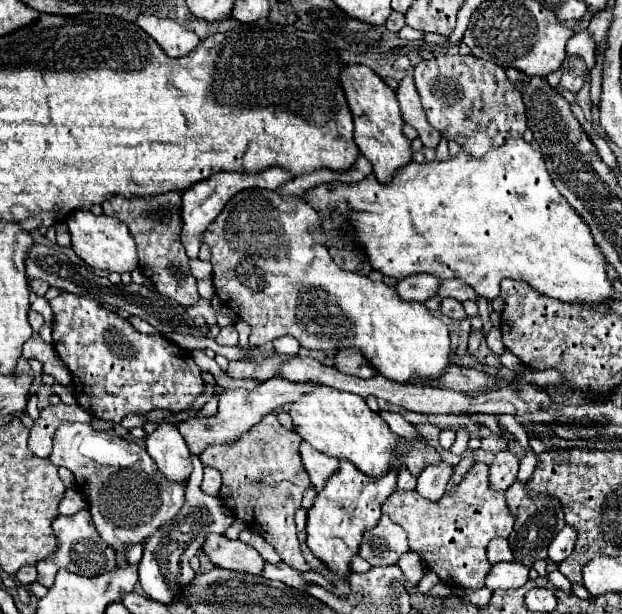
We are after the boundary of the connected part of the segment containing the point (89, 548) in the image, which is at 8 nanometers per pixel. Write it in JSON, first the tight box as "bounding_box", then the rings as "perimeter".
{"bounding_box":[35,510,115,588],"perimeter":[[[79,510],[73,516],[59,516],[53,522],[53,530],[55,530],[55,534],[59,538],[59,550],[51,558],[41,560],[41,562],[35,564],[35,568],[39,572],[37,582],[43,584],[45,588],[51,588],[53,578],[55,578],[59,568],[67,568],[69,572],[79,574],[79,576],[97,576],[97,574],[105,574],[105,572],[115,570],[113,548],[109,544],[101,542],[101,536],[97,534],[95,526],[91,522],[91,514],[87,510]]]}

